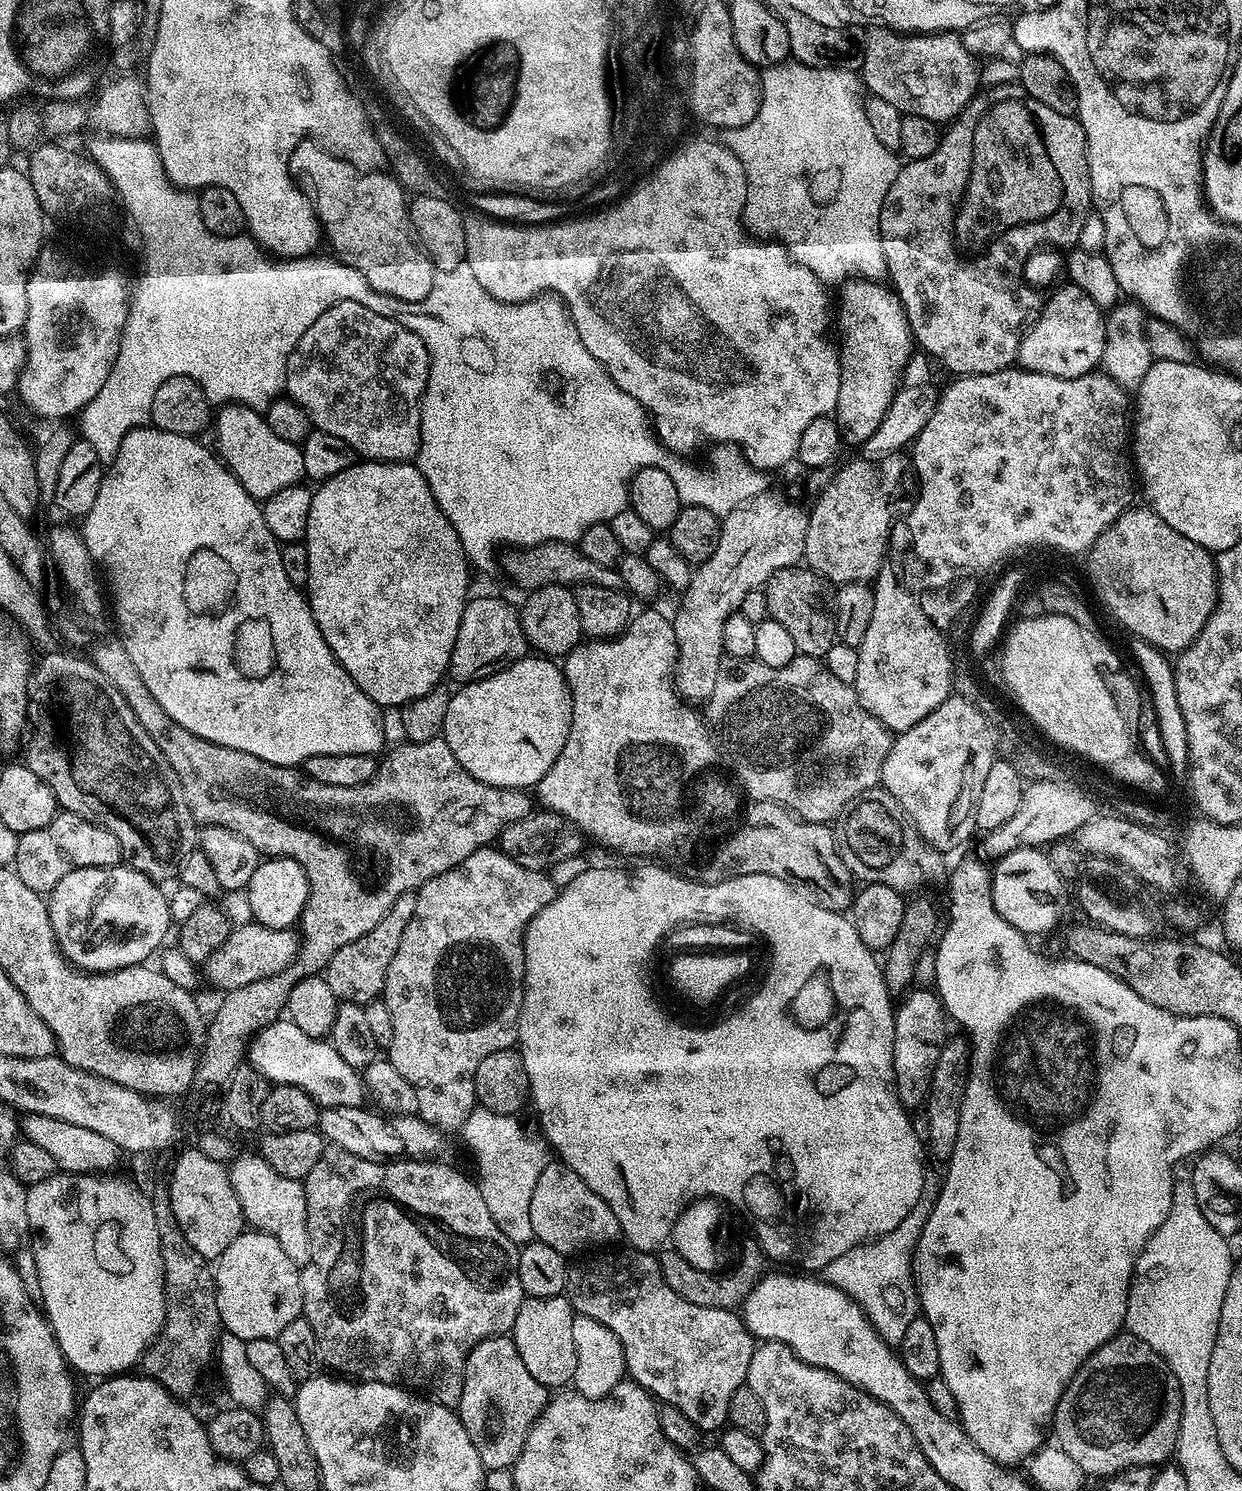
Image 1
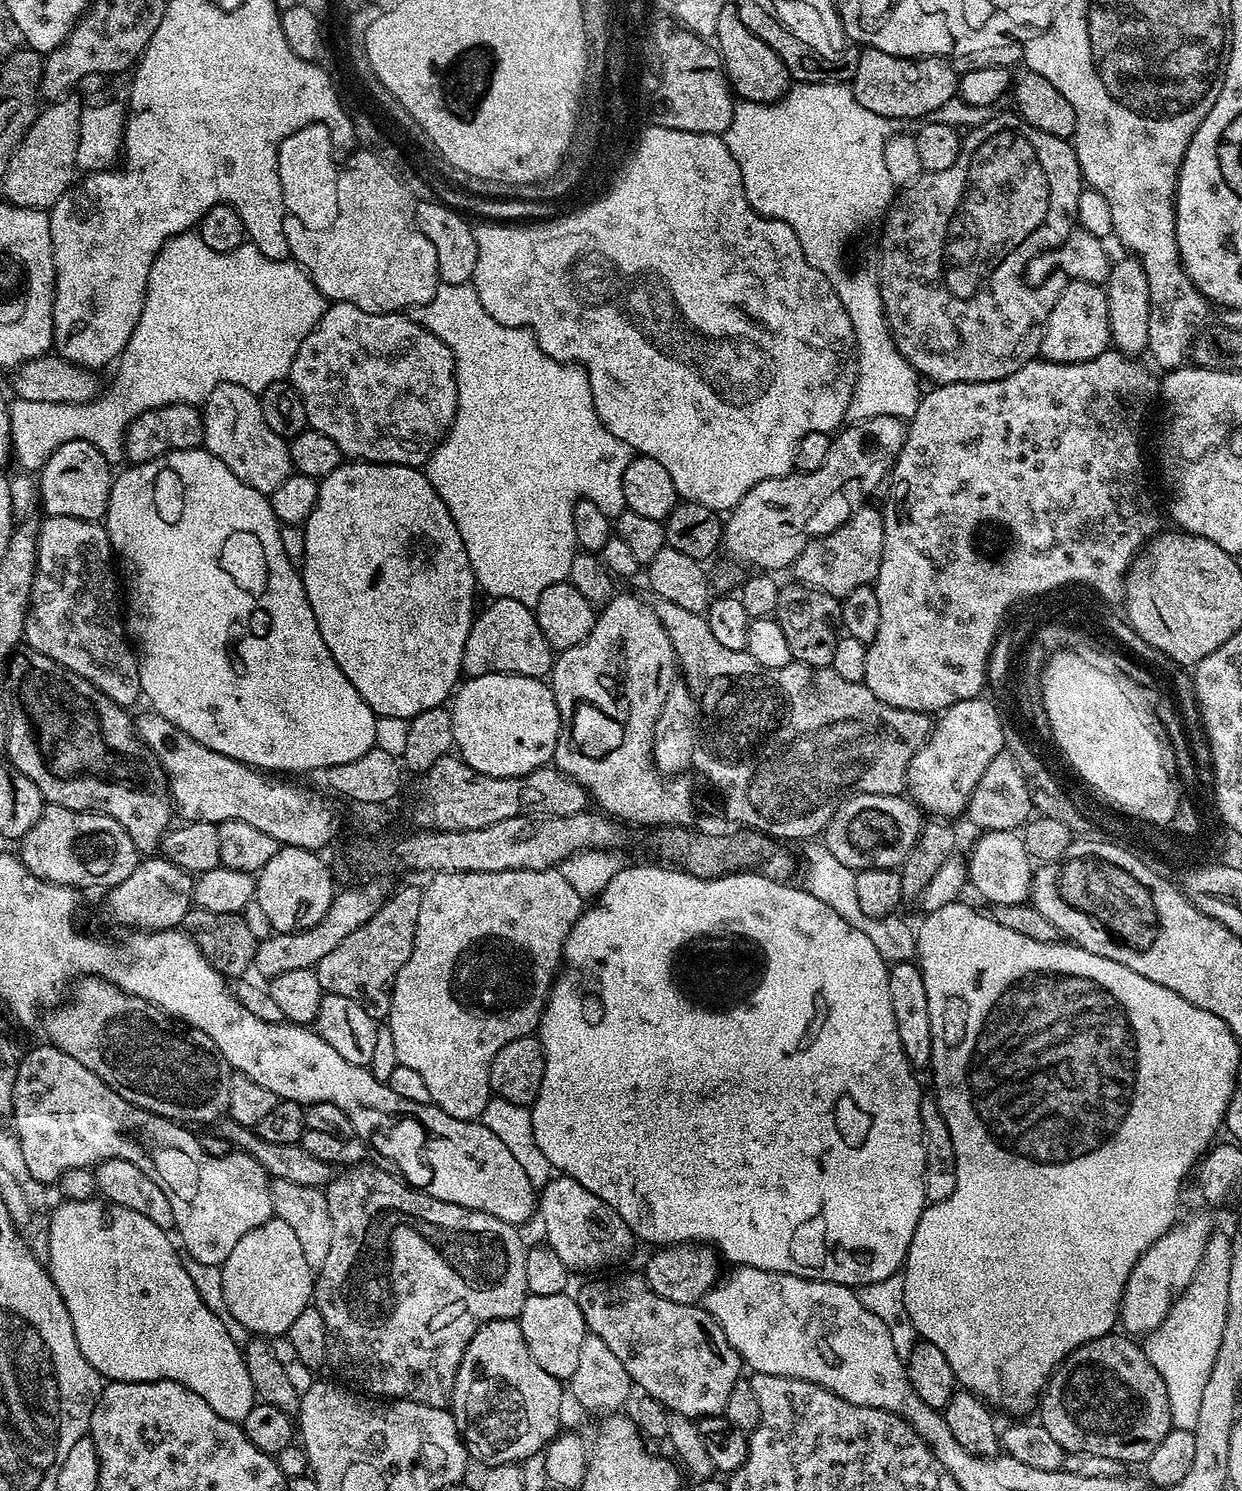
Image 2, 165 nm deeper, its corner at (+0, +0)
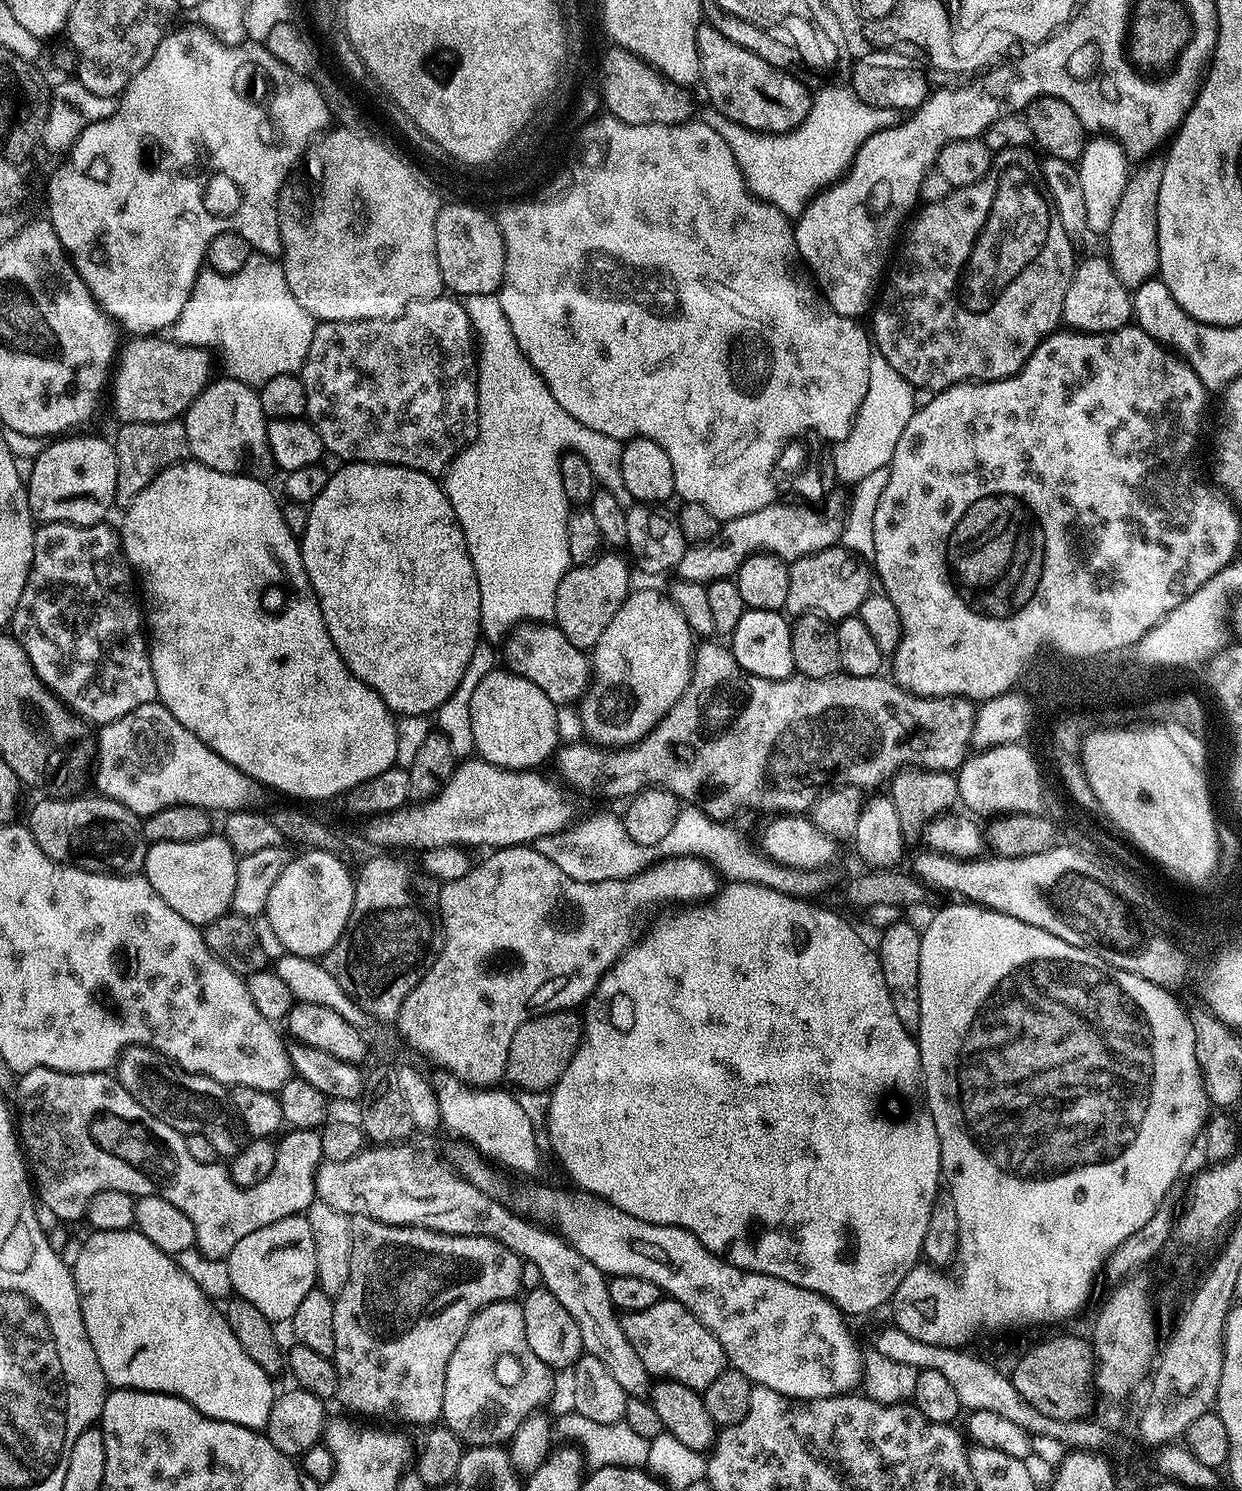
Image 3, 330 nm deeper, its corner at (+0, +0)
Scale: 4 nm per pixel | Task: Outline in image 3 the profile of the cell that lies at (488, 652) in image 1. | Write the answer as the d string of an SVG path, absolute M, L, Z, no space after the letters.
M524 622L507 633L502 647L502 664L507 671L518 674L538 686L552 703L563 706L583 695L590 678L590 660L575 648L560 629L548 622Z

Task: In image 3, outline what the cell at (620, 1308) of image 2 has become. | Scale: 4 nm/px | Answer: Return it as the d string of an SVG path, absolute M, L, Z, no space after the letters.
M661 1298L654 1306L646 1306L646 1310L623 1313L620 1325L626 1338L630 1338L630 1346L638 1350L642 1366L646 1366L653 1378L673 1380L682 1386L703 1390L724 1372L726 1361L718 1338L714 1338L714 1334L710 1334L710 1330L677 1300Z

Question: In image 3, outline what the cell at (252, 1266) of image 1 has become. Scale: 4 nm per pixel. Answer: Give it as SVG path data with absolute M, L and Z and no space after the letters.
M304 1214L270 1222L270 1226L254 1230L254 1234L246 1234L246 1238L230 1250L226 1261L233 1293L239 1299L250 1302L273 1322L291 1321L302 1298L306 1298L306 1294L316 1287L314 1230L310 1230L310 1222Z

